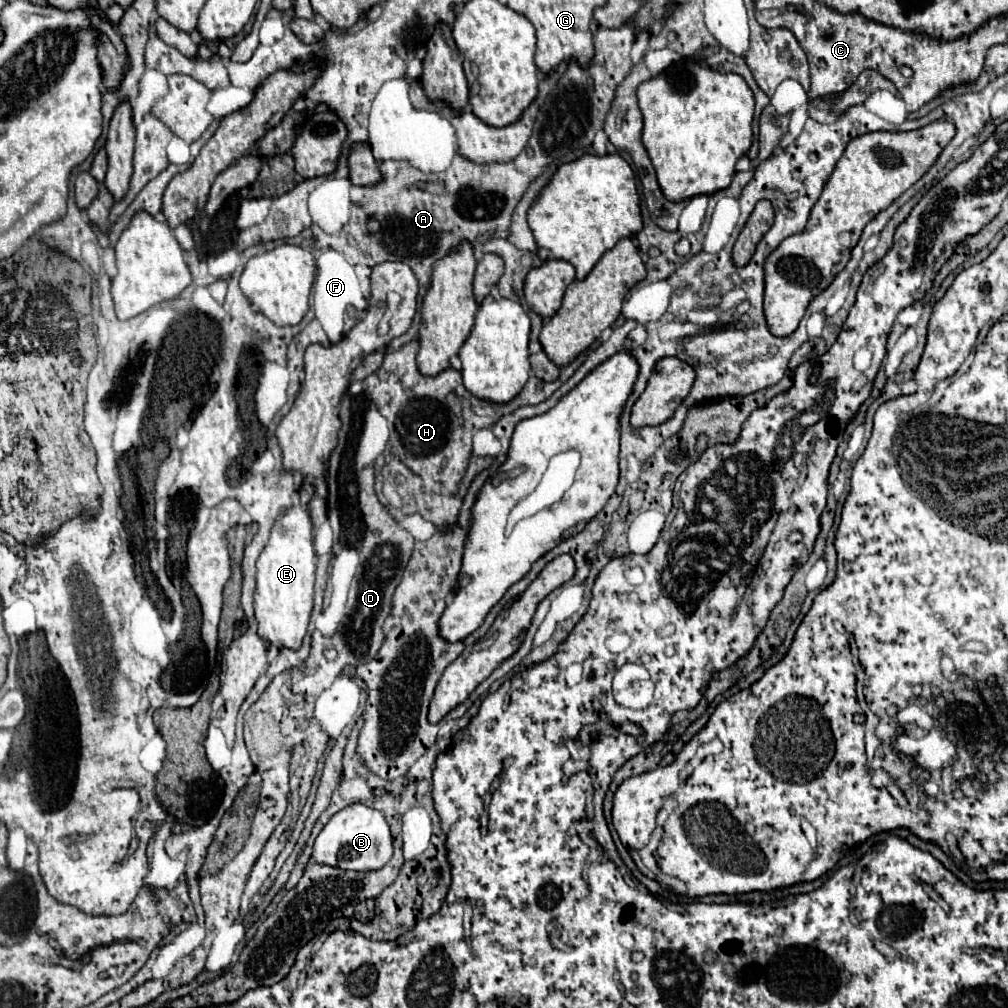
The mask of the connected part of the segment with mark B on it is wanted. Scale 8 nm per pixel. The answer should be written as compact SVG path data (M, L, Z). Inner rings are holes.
M355 802L339 810L321 830L313 846L313 858L319 864L337 866L345 870L359 870L359 872L383 868L391 856L393 856L393 838L385 816L379 810L369 808L361 802Z

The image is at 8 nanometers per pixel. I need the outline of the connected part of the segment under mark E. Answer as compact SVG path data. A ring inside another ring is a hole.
M293 504L285 510L271 530L269 544L257 560L257 590L255 590L255 618L259 624L259 638L269 646L299 650L307 634L309 616L313 610L313 582L315 582L317 554L313 548L313 526L309 508Z

